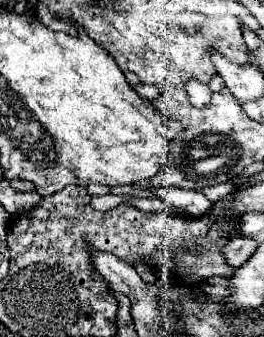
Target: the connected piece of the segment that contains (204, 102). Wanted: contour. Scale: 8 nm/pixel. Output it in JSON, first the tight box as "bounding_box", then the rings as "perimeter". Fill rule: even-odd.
{"bounding_box":[185,81,211,107],"perimeter":[[[189,81],[187,85],[185,85],[185,91],[187,91],[187,95],[189,95],[189,99],[191,99],[191,105],[195,105],[195,107],[207,107],[209,103],[211,103],[211,89],[209,89],[209,85],[207,83],[203,83],[203,81]]]}

